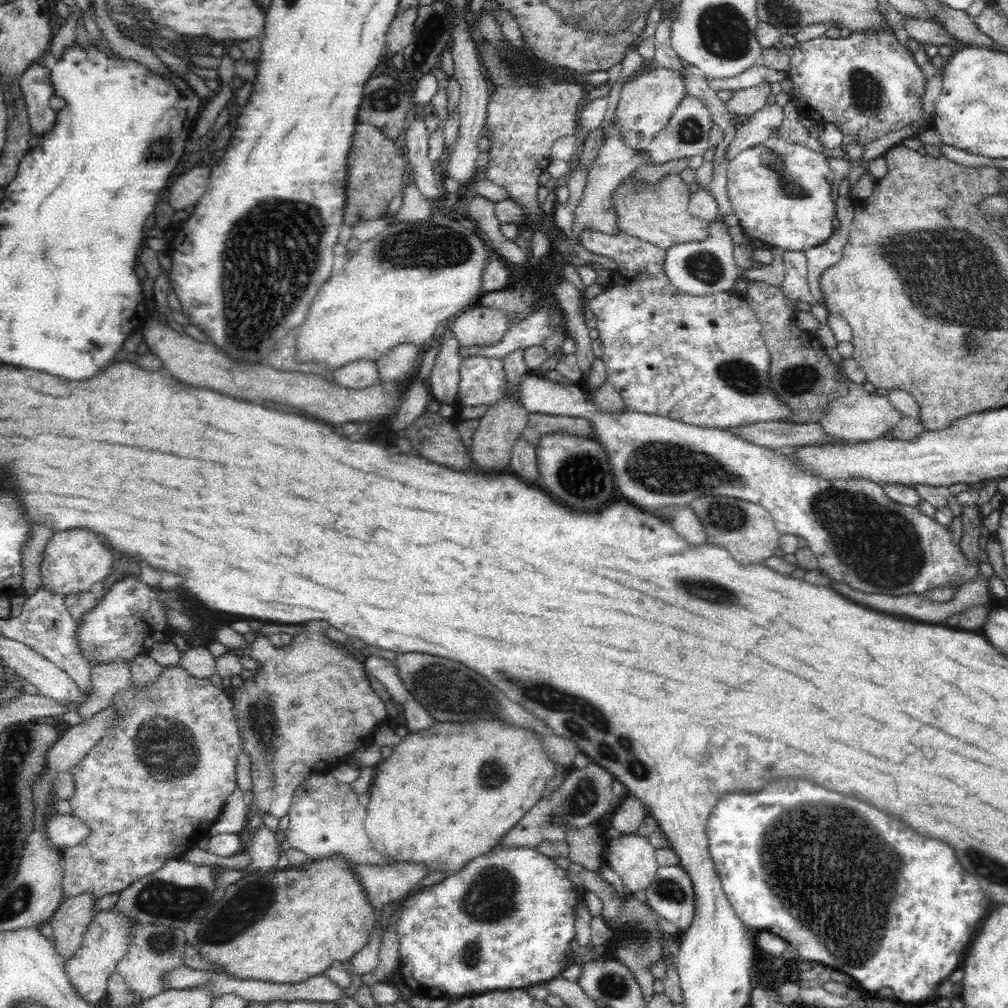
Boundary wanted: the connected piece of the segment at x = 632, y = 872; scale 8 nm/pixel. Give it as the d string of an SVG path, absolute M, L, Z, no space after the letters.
M636 833L610 837L606 843L605 860L620 875L628 893L644 890L659 867L654 846L648 838Z

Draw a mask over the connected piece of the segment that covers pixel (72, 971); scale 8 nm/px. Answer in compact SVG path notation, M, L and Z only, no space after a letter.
M112 909L101 911L90 922L76 954L65 962L65 976L69 978L69 984L73 986L77 996L89 1005L95 1005L106 996L108 977L117 973L117 963L125 953L130 927L136 925L135 921L115 913Z

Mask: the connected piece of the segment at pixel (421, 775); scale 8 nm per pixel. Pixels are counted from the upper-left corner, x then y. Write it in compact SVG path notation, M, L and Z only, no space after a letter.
M452 722L436 723L434 727L412 732L402 738L399 744L392 747L392 755L386 760L381 760L376 765L376 776L373 778L369 791L369 803L367 806L367 815L365 816L365 829L367 835L372 841L373 847L381 854L383 858L392 857L396 862L410 862L414 865L422 865L432 873L457 872L470 862L472 858L486 854L496 846L505 834L520 822L520 819L540 800L544 792L548 779L553 777L556 762L549 759L548 753L541 745L541 735L526 730L516 728L508 722L464 722L464 724L452 724Z

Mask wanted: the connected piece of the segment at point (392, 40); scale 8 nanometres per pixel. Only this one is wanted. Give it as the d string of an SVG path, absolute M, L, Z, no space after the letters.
M408 8L397 12L397 16L390 24L386 36L385 57L391 57L396 52L403 50L410 44L414 34L415 23L419 8Z

